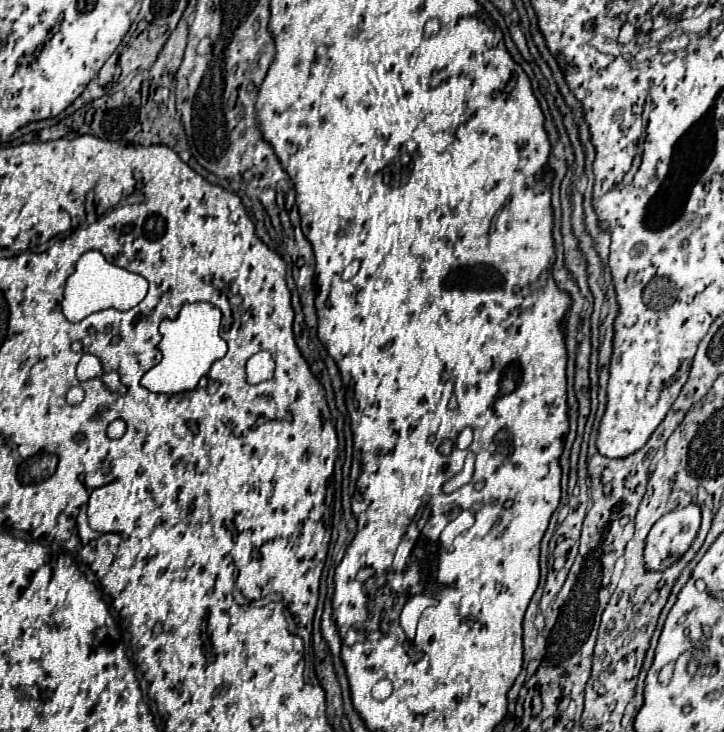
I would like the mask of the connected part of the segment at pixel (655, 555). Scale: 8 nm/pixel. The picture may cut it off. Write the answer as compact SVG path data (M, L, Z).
M688 505L662 515L646 537L644 563L648 571L664 571L692 545L700 529L700 507Z

